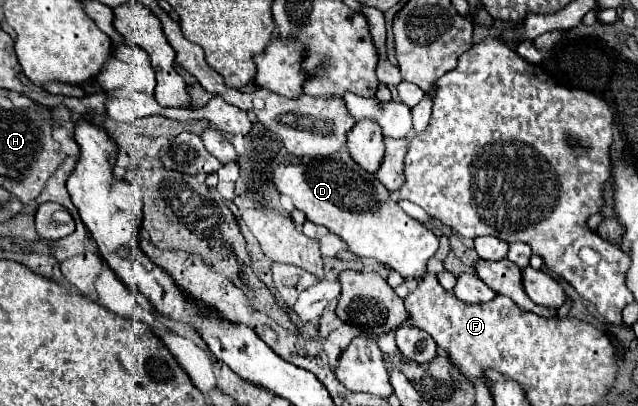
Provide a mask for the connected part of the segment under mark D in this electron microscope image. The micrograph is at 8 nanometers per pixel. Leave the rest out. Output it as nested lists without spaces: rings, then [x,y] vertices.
[[[343,147],[331,157],[315,157],[311,163],[301,163],[301,165],[275,165],[269,173],[269,179],[273,185],[279,189],[279,193],[291,197],[293,205],[305,213],[305,217],[311,223],[325,225],[331,233],[339,235],[347,247],[357,255],[357,257],[373,257],[379,263],[399,271],[405,279],[407,277],[423,277],[427,259],[437,251],[439,241],[437,237],[419,221],[411,219],[395,201],[395,197],[379,183],[377,177],[369,175],[363,171],[359,165],[353,163],[349,151]]]

